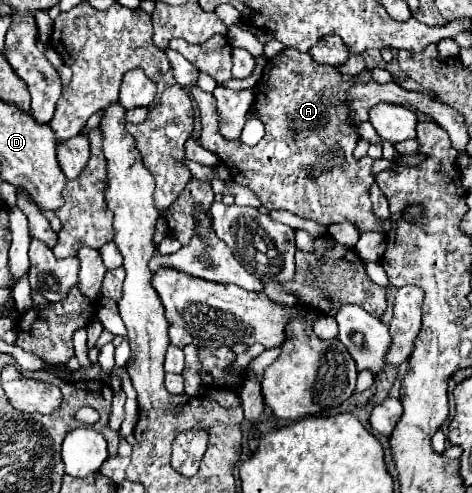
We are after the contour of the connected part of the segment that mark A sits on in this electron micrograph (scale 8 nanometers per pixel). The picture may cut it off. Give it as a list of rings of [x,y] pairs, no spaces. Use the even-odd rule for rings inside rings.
[[[284,48],[280,54],[276,54],[274,58],[268,60],[262,78],[258,80],[258,84],[254,86],[254,106],[250,116],[258,118],[264,128],[266,128],[266,136],[256,144],[256,146],[247,146],[237,140],[226,140],[220,134],[220,116],[216,112],[216,100],[212,94],[202,92],[196,86],[198,80],[198,70],[194,70],[194,66],[190,66],[188,62],[184,62],[184,58],[176,52],[176,50],[166,50],[168,62],[172,66],[174,78],[176,82],[194,82],[190,88],[190,94],[194,98],[194,102],[198,104],[200,110],[200,118],[202,118],[202,132],[200,132],[200,142],[206,150],[212,150],[228,168],[230,178],[238,184],[248,186],[258,200],[262,202],[262,206],[266,206],[268,210],[288,210],[296,216],[314,220],[322,226],[330,226],[330,224],[340,224],[340,222],[352,222],[358,232],[380,232],[380,234],[388,234],[392,230],[392,222],[380,222],[374,214],[372,202],[368,198],[368,190],[370,184],[374,182],[372,176],[372,164],[374,160],[370,156],[364,158],[354,158],[354,148],[360,140],[358,134],[358,126],[350,120],[350,106],[348,106],[348,88],[352,88],[354,84],[368,84],[372,80],[372,70],[362,70],[356,78],[348,78],[344,74],[340,74],[338,66],[330,66],[330,64],[318,64],[308,52],[298,52],[292,48]]]

